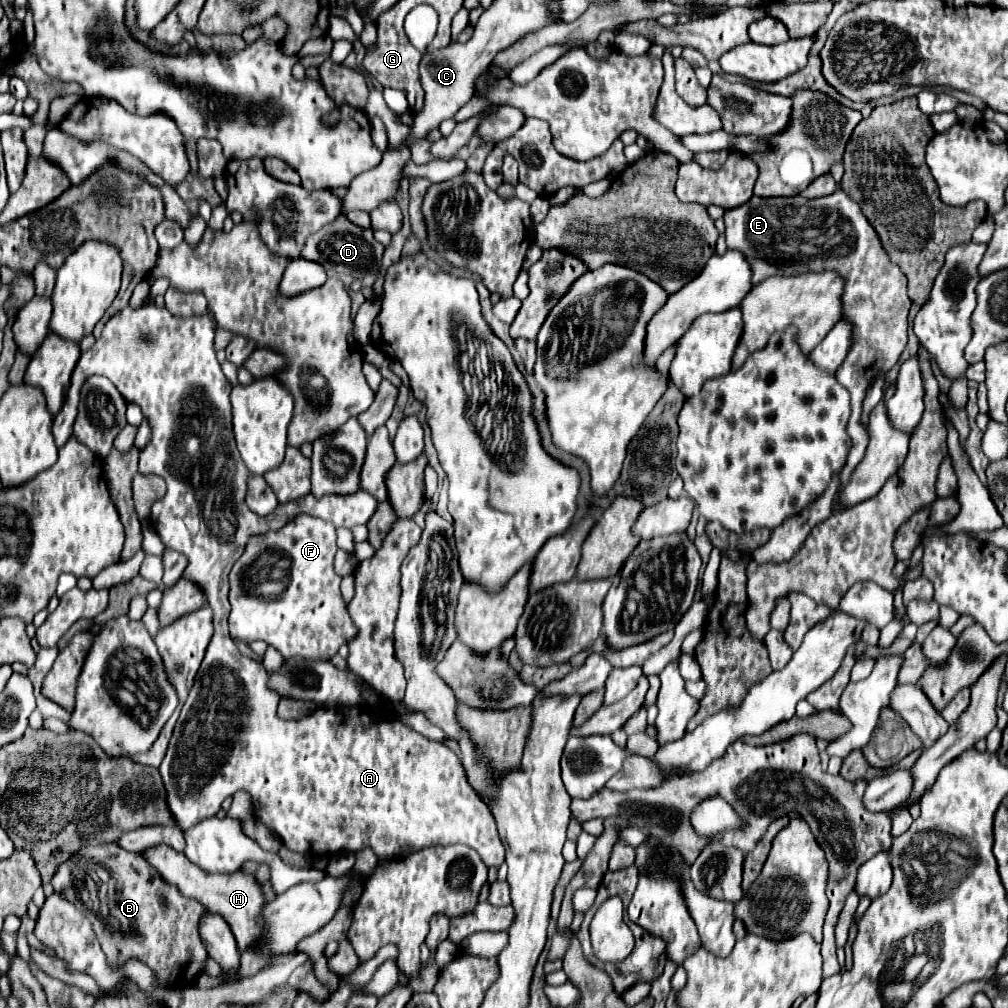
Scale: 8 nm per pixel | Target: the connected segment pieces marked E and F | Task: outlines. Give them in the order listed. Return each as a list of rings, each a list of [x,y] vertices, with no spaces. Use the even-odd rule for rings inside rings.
[[[843,190],[831,196],[807,200],[803,196],[789,198],[761,198],[753,196],[743,206],[725,210],[725,238],[727,248],[745,256],[751,266],[751,282],[759,284],[769,276],[797,276],[805,272],[833,270],[845,280],[841,310],[843,320],[853,326],[851,346],[845,362],[835,372],[835,378],[851,394],[851,418],[847,434],[853,442],[847,464],[840,473],[836,499],[851,476],[851,470],[861,462],[869,434],[861,424],[863,398],[869,380],[879,372],[889,372],[907,344],[907,314],[911,300],[907,296],[907,276],[899,266],[891,264],[875,230],[851,202]]]
[[[307,514],[295,516],[281,530],[255,534],[249,538],[241,558],[231,566],[229,572],[229,632],[235,642],[253,642],[265,640],[269,646],[277,648],[285,658],[309,658],[309,660],[327,660],[337,654],[341,644],[347,644],[357,628],[351,622],[345,602],[341,598],[341,578],[333,570],[335,558],[335,526],[331,522],[323,522],[321,518],[313,518]]]

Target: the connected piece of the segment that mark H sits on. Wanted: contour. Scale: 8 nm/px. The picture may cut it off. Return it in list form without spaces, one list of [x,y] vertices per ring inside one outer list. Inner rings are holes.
[[[153,846],[151,850],[145,852],[145,858],[151,862],[151,866],[155,866],[163,878],[169,884],[179,886],[179,890],[183,894],[187,894],[189,898],[197,898],[199,902],[203,902],[213,914],[221,914],[223,920],[231,926],[239,950],[245,952],[247,946],[251,946],[251,942],[255,942],[255,926],[259,924],[259,910],[265,904],[263,892],[261,892],[261,884],[243,872],[235,872],[235,874],[209,874],[205,870],[201,870],[199,866],[193,866],[191,860],[187,860],[187,856],[183,852],[175,852],[171,846]]]

